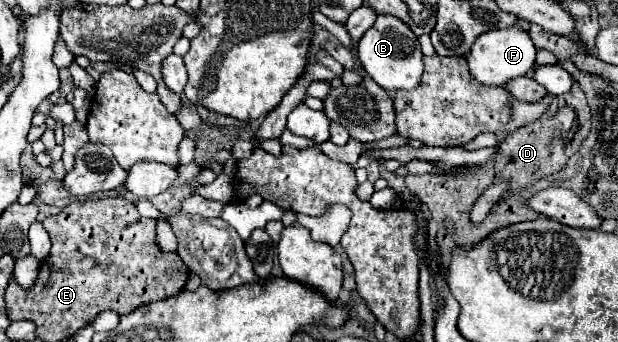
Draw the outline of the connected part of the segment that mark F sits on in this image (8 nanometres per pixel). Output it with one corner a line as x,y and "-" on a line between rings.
521,26
491,30
479,36
479,40
475,40
475,44
471,46
471,52
467,56
467,66
469,66
471,76
479,80
481,84
505,86
509,80
531,72
531,68
535,66
535,52
537,50
535,50
533,40

